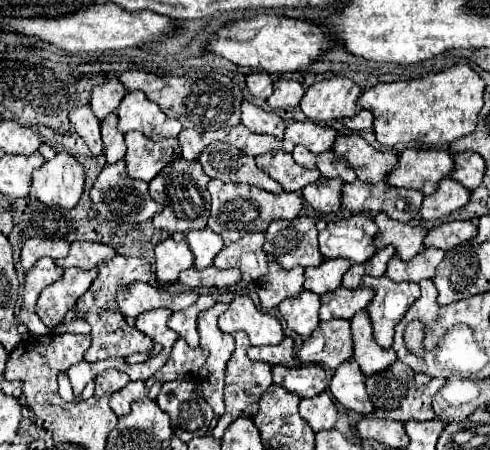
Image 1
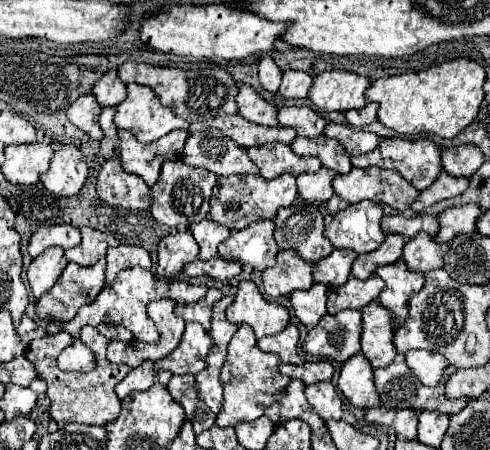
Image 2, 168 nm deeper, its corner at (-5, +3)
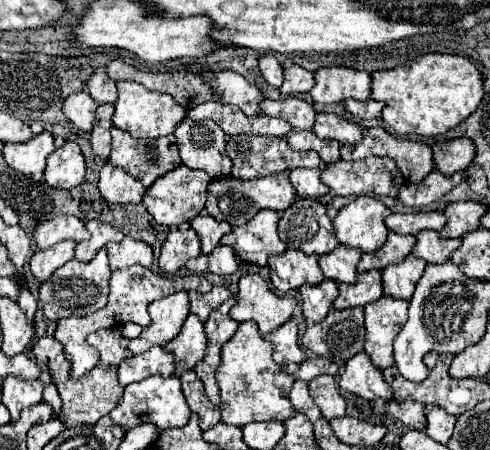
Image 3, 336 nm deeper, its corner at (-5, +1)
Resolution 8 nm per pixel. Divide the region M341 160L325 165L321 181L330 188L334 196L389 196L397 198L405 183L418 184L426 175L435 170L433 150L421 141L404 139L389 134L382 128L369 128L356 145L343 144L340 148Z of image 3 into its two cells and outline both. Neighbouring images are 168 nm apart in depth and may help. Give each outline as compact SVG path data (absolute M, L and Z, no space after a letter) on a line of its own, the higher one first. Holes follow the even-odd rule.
M369 128L363 133L363 138L360 143L356 145L343 144L340 148L341 159L347 161L360 160L367 156L379 156L392 158L396 163L398 171L401 172L402 177L405 178L407 183L418 184L423 182L426 175L435 170L433 162L433 150L428 144L421 141L414 141L404 139L399 136L389 134L382 128Z
M367 156L360 160L347 161L341 159L331 165L325 165L321 181L330 188L334 196L389 196L397 198L400 188L405 185L405 178L398 171L392 158Z

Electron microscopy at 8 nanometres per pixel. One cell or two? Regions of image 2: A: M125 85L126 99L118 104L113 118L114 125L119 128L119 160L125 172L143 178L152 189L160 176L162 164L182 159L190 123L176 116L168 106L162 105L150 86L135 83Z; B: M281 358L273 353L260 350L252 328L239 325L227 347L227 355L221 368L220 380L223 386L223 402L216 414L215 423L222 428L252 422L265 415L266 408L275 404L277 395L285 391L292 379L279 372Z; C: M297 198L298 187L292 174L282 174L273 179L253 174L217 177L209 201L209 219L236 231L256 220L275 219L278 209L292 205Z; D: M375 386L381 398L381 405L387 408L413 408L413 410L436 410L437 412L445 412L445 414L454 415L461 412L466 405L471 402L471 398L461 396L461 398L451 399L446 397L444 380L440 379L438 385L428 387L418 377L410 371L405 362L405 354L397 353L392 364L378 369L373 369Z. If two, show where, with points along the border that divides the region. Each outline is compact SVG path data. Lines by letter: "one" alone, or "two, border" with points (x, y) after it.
A: two, border (119, 129), (127, 129), (144, 143), (177, 128), (186, 130)
B: one
C: one
D: one

